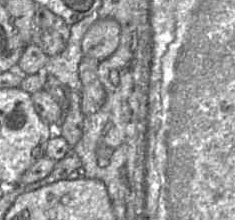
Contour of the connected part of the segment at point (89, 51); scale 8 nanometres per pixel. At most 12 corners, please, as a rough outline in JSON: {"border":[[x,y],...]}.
{"border":[[98,19],[82,38],[82,54],[99,62],[118,47],[120,25]]}

